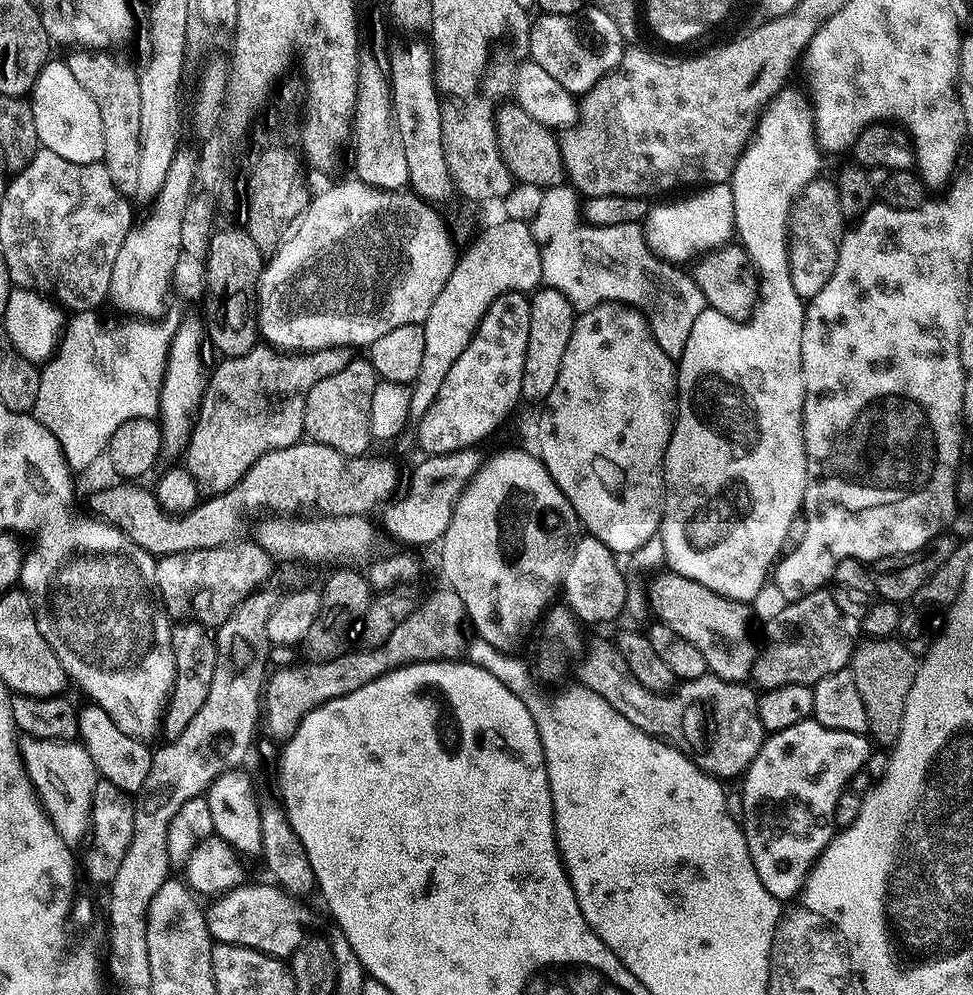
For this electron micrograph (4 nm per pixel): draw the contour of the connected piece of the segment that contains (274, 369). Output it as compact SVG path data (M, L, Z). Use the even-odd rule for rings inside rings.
M257 346L246 354L221 359L215 370L209 373L200 408L186 442L188 448L184 466L194 478L201 497L217 496L232 489L245 472L250 470L250 466L254 466L254 462L262 458L262 454L301 443L305 435L306 394L310 394L310 390L314 390L314 386L318 386L322 378L338 374L338 370L342 370L342 366L353 359L354 352L351 348L323 348L313 352L277 354L268 346Z

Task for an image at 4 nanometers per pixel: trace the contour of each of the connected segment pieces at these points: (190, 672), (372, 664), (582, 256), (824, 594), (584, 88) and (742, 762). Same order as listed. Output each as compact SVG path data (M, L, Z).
M186 622L172 629L172 649L174 650L174 686L168 698L168 707L162 717L162 736L165 741L176 740L186 726L194 719L194 714L202 710L206 694L210 694L210 681L214 679L216 665L216 642L213 633L202 624Z
M451 590L436 592L428 601L421 603L404 622L395 627L394 632L376 647L361 647L361 652L349 650L333 660L316 660L312 664L296 664L293 668L280 668L267 677L262 697L262 732L273 736L277 742L283 742L292 735L292 731L300 725L300 719L310 710L322 706L339 696L350 694L350 690L358 690L358 686L366 686L366 682L374 682L382 674L404 664L417 664L423 660L458 660L466 652L466 617L464 603L458 594Z
M567 183L545 188L539 193L540 205L536 217L530 220L530 227L542 254L542 281L547 287L566 294L577 313L589 312L599 304L627 304L644 315L648 329L658 346L673 361L679 361L682 350L686 350L686 338L698 314L705 308L704 295L698 290L695 279L679 272L675 263L655 256L644 237L640 224L619 224L598 226L590 224L582 215L582 196Z
M821 590L806 594L806 598L789 600L781 612L776 612L764 628L768 641L759 645L752 666L751 683L757 689L767 690L791 684L818 683L826 674L849 667L854 651L852 636L848 633L846 618L838 610L831 591Z
M540 14L531 21L528 30L528 54L531 63L542 66L554 82L558 82L567 92L583 94L589 92L607 72L612 71L626 51L626 42L613 23L607 25L608 32L600 28L596 32L596 48L584 37L582 29L576 25L576 16L566 14Z
M600 640L588 654L586 660L580 666L579 683L589 688L598 698L606 698L626 722L638 726L647 736L653 736L656 740L662 740L665 744L672 745L677 751L683 752L688 759L692 760L708 776L714 776L721 782L729 782L735 778L743 777L747 772L750 762L758 754L758 750L764 745L766 733L762 726L762 718L758 718L758 696L747 683L734 680L723 680L714 675L685 680L679 685L678 690L671 694L666 692L651 692L630 674L630 666L626 666L622 654L618 654L615 643Z

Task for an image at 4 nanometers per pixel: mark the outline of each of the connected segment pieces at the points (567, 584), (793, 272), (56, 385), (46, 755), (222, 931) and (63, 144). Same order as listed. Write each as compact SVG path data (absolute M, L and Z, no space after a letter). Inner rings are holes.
M581 535L576 549L570 552L568 568L564 571L562 596L576 619L588 624L608 624L624 612L628 604L628 584L624 581L624 572L620 569L617 553L611 552L598 538Z
M817 178L803 189L792 208L788 226L788 261L790 282L801 300L807 302L830 282L834 266L838 266L838 250L846 231L846 218L838 206L838 190L831 179Z
M95 311L73 315L67 321L60 342L56 345L55 355L40 368L40 385L38 386L38 398L36 399L34 415L38 422L42 422L42 426L46 426L46 430L50 430L50 434L54 434L54 438L58 438L60 449L64 451L66 462L68 463L69 469L72 470L77 470L76 468L88 468L99 456L101 459L108 451L108 443L114 434L114 430L118 430L118 426L122 426L122 422L126 422L135 416L138 418L152 418L159 413L160 391L164 385L164 368L168 365L168 345L171 344L173 338L171 331L167 332L162 325L156 324L160 322L153 322L148 318L99 320L96 315L97 313Z
M21 735L18 740L20 759L32 783L32 789L40 798L40 805L50 818L54 830L69 846L76 846L90 832L92 799L98 773L90 754L79 742L66 740L43 740ZM84 836L84 837L83 837Z
M275 883L233 886L229 892L217 895L214 904L206 908L208 928L217 944L237 944L253 948L266 956L291 958L306 939L300 908L295 899L277 888Z
M49 59L38 74L30 93L34 114L34 130L38 130L40 147L54 150L66 162L98 164L103 161L106 138L102 138L102 114L98 102L86 94L86 89L70 74L70 66L63 59Z

